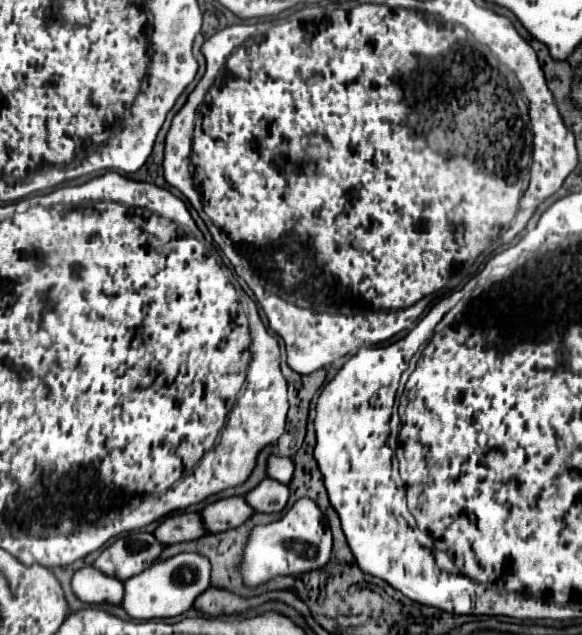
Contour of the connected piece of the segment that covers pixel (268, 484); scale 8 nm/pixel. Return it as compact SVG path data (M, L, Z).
M272 478L262 480L252 492L246 494L246 502L256 510L256 512L282 512L286 502L290 498L290 488L282 482L276 482Z

